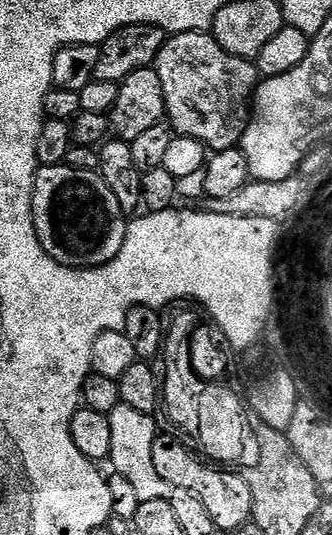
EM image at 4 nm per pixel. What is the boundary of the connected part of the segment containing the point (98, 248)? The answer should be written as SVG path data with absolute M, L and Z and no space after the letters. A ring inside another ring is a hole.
M39 166L35 171L33 184L33 200L31 201L33 224L37 228L37 236L45 248L45 252L53 260L63 266L76 268L94 268L103 266L117 252L121 252L121 244L125 244L128 219L123 213L121 204L117 204L117 196L109 192L105 180L93 170L78 170L62 166Z

